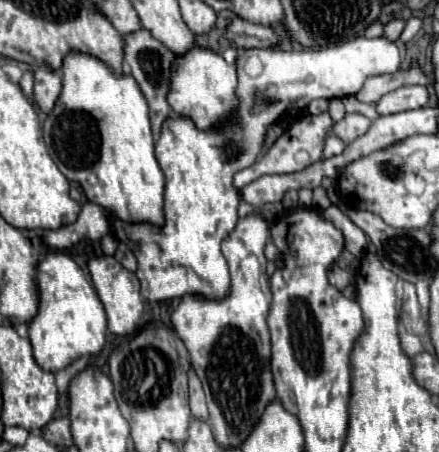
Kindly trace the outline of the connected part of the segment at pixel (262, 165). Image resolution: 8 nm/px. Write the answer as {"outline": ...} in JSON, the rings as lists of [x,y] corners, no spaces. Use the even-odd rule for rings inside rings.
{"outline":[[[323,112],[323,114],[317,114],[317,116],[309,116],[309,114],[301,116],[299,120],[295,120],[291,124],[291,128],[285,134],[281,134],[277,138],[277,142],[271,146],[271,150],[259,162],[255,162],[253,166],[237,172],[233,184],[239,188],[239,186],[247,186],[247,182],[253,182],[255,178],[259,178],[263,174],[289,174],[289,172],[297,172],[297,170],[305,170],[307,166],[321,160],[325,140],[327,140],[327,132],[333,128],[333,124],[335,122],[331,120],[329,112]]]}

